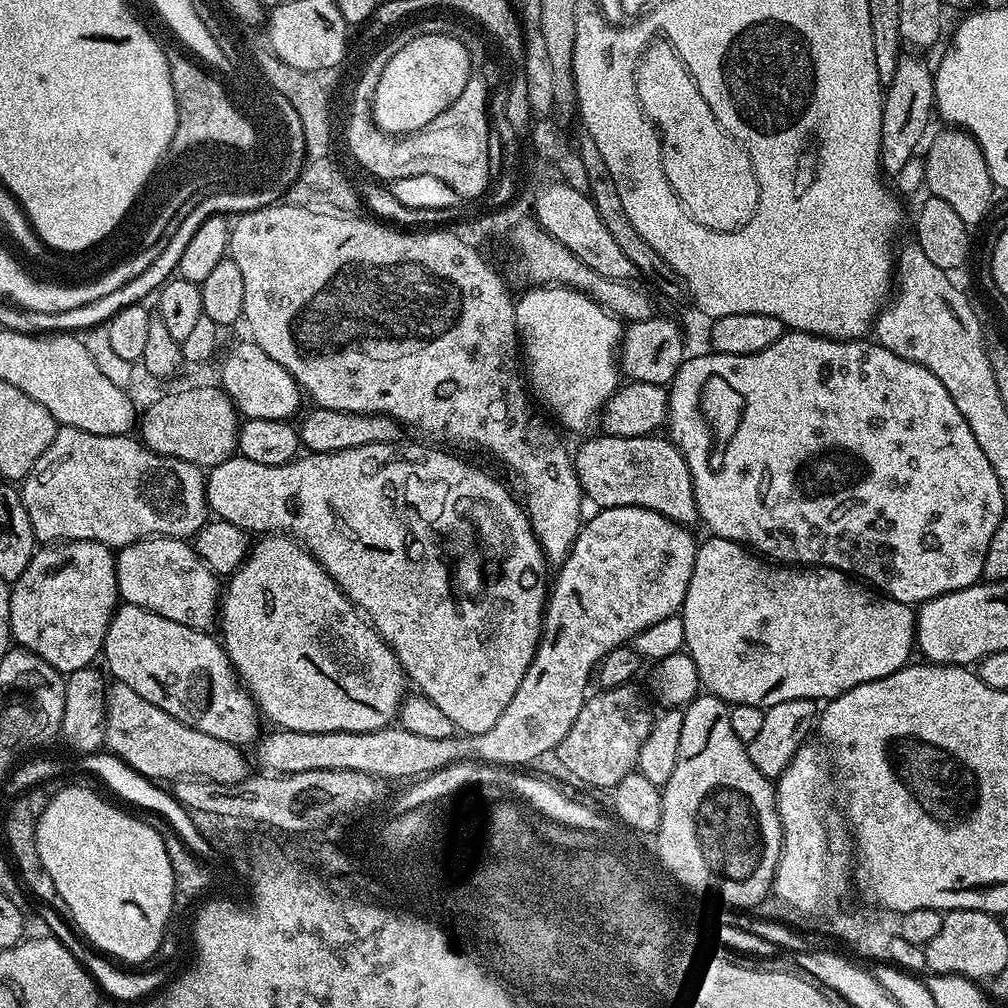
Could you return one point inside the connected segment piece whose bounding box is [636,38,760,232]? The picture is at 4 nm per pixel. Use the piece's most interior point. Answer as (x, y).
(713, 178)

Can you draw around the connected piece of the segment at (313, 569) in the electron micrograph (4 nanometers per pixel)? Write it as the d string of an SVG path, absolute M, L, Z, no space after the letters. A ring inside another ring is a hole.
M264 534L260 540L251 545L244 565L230 577L222 588L222 599L218 609L218 629L226 654L232 663L232 669L239 676L241 684L252 695L252 701L260 710L260 715L277 729L304 732L369 732L379 728L389 727L397 719L400 711L400 701L406 695L406 677L396 655L390 650L388 643L376 633L376 629L358 611L355 604L351 604L347 594L339 588L326 574L326 570L314 557L304 549L299 540L283 534Z

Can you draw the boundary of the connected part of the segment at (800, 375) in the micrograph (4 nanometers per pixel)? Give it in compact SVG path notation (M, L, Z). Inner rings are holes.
M785 331L774 346L766 346L766 350L758 350L758 354L722 354L711 350L705 351L705 356L689 355L684 365L678 370L678 374L672 379L668 388L668 422L666 425L667 439L675 444L676 449L686 458L686 466L690 466L690 478L694 482L694 502L700 515L699 523L709 528L712 536L721 536L727 540L733 540L735 544L743 544L745 548L772 562L779 562L784 566L823 566L825 568L837 568L840 572L847 572L853 578L859 578L867 582L873 589L879 590L883 595L902 602L909 606L919 606L930 599L936 599L947 592L962 590L972 584L981 582L986 562L986 550L990 550L990 538L994 538L994 530L998 530L998 522L1006 514L1006 505L1002 502L1002 486L998 486L998 474L994 474L994 466L990 466L982 446L974 439L966 418L954 406L954 398L946 394L946 386L926 366L918 366L906 358L898 358L898 354L890 354L881 344L877 344L868 338L858 340L831 340L828 336L815 336L809 332Z

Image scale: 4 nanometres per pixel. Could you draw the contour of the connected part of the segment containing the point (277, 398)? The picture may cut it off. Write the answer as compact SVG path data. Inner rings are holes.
M254 342L236 344L228 353L223 353L224 361L220 364L219 387L223 388L231 400L236 404L236 411L241 417L253 420L254 418L270 418L271 420L291 421L296 411L299 413L302 393L296 385L296 380L286 369L278 366L262 346Z

